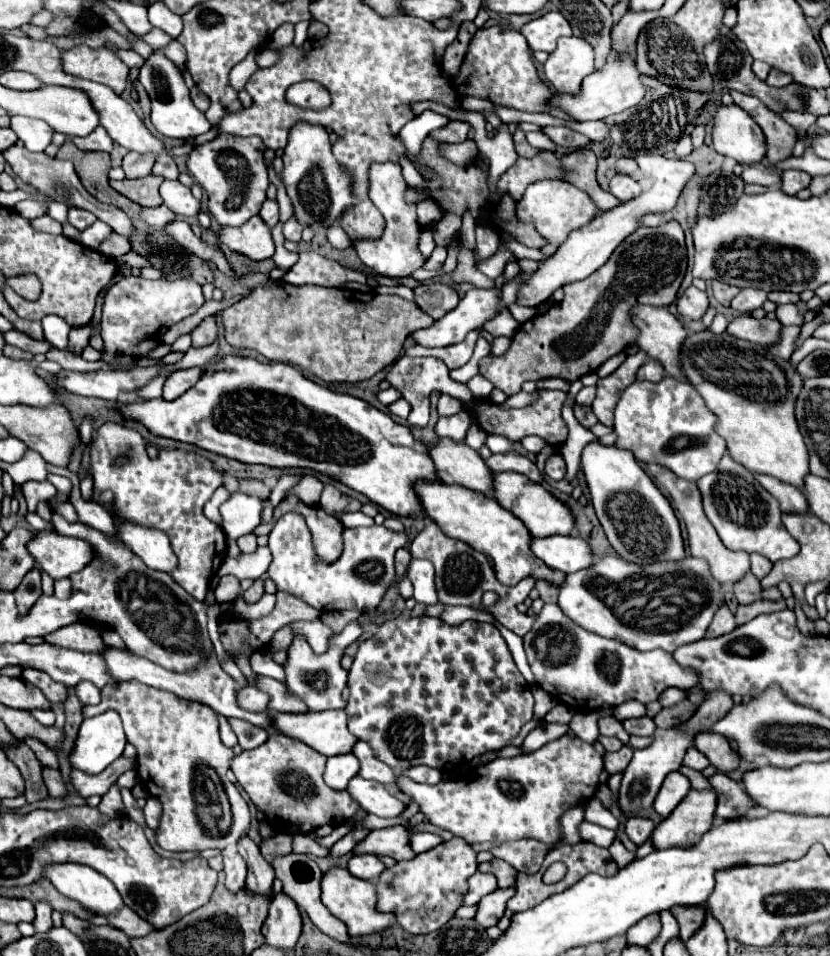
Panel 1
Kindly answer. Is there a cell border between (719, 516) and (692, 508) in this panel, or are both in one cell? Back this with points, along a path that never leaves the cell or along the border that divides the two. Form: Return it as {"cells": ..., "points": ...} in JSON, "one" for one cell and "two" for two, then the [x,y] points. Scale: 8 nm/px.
{"cells":"two","points":[[697,482],[702,494],[706,517],[708,517],[714,529],[718,532],[722,543],[732,551],[743,551],[749,554]]}

